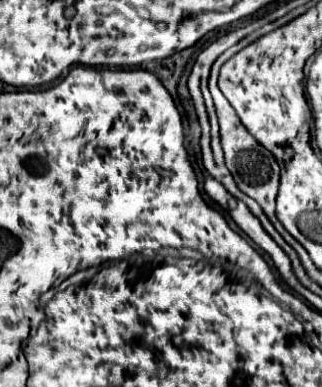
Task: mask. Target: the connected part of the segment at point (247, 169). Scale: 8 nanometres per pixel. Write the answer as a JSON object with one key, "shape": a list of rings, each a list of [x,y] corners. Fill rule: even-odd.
{"shape":[[[238,45],[230,47],[226,53],[222,53],[214,65],[212,65],[212,71],[210,71],[210,93],[214,97],[214,103],[216,103],[216,109],[218,109],[218,119],[220,119],[220,135],[222,135],[222,147],[224,147],[224,153],[226,153],[226,167],[230,169],[230,173],[234,175],[234,181],[236,185],[240,187],[240,191],[244,191],[248,197],[252,197],[262,209],[264,213],[268,215],[268,219],[272,221],[272,225],[284,233],[280,235],[286,235],[288,241],[294,241],[294,237],[290,237],[290,233],[282,227],[282,223],[278,221],[276,217],[276,193],[278,193],[278,185],[280,185],[280,165],[276,161],[276,157],[266,151],[250,133],[248,129],[242,125],[242,121],[238,121],[238,115],[234,113],[234,107],[226,101],[226,97],[222,95],[222,91],[218,89],[218,73],[220,73],[220,67],[234,55],[238,53]],[[248,151],[260,151],[260,153],[248,153]]]}

